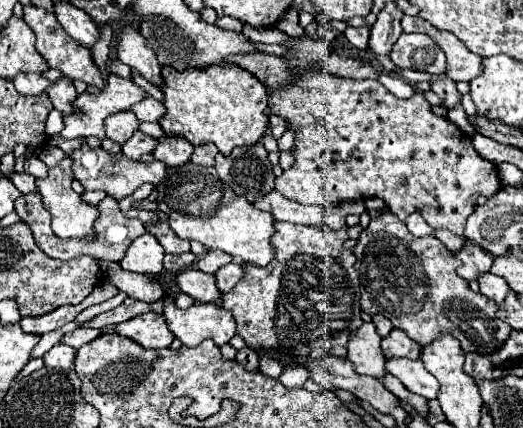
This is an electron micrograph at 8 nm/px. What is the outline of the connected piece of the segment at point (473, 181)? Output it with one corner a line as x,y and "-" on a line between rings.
290,37
288,41
282,43
282,47
288,49
288,53
284,53
282,57
286,59
286,65
290,71
296,71
296,79
280,89
268,89
268,109
266,113
268,115
278,115
282,117
286,123
288,123
288,129
294,131
296,135
296,141
294,141
294,149
292,149
292,155
294,155
294,165
284,171
280,177
276,177
276,189
296,201
296,203
302,203
302,205
330,205
330,203
342,203
342,201
360,201
360,199
368,199
368,197
380,197
388,209
398,215
402,221
414,213
414,211
420,211
424,221
430,225
430,227
442,227
442,229
448,229
452,231
454,235
460,235
464,237
464,225
466,225
466,219
468,215
476,209
476,203
472,201
472,195
494,195
498,189
500,189
500,179
498,179
498,169
494,163
490,163
488,159
482,159
474,147
472,147
472,137
464,131
460,131
452,121
444,119
444,117
438,117
432,113
430,109
430,103
424,99
422,93
416,93
414,97
410,99
398,99
396,95
392,95
380,81
372,81
372,79
366,79
366,81
358,81
358,79
342,79
342,77
336,77
328,71
324,71
320,67
320,63
324,61
324,49
332,49
330,43
326,39
312,39
312,37

